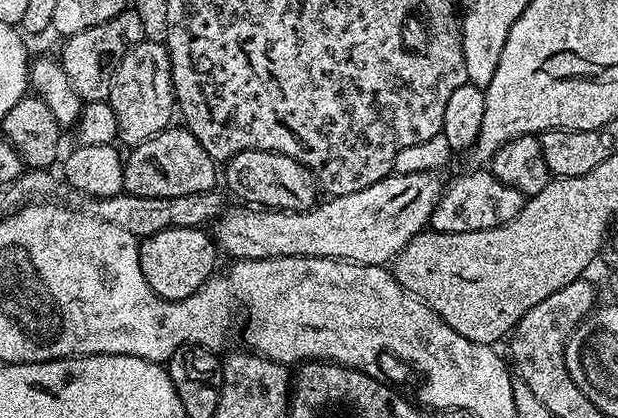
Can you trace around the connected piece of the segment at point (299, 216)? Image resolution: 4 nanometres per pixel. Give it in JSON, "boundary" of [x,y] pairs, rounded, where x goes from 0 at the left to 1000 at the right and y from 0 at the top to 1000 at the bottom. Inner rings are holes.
{"boundary":[[[641,414],[612,438],[599,438],[599,447],[586,447],[586,457],[552,471],[532,469],[524,476],[531,481],[519,478],[487,510],[419,495],[369,495],[346,531],[346,574],[361,603],[364,596],[371,605],[371,617],[383,624],[422,624],[439,615],[544,615],[550,624],[571,624],[581,634],[626,636],[646,615],[670,562],[694,545],[699,507],[715,459],[715,433],[709,426],[706,414]]]}

